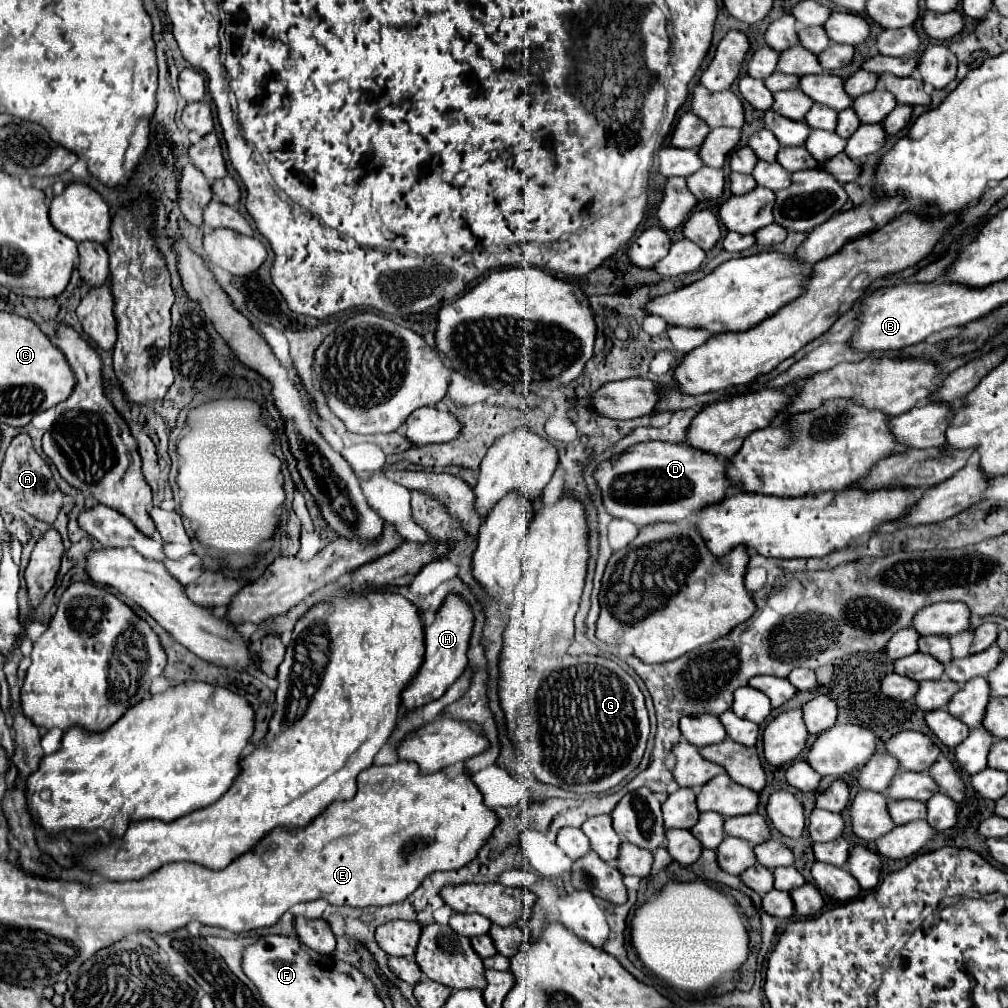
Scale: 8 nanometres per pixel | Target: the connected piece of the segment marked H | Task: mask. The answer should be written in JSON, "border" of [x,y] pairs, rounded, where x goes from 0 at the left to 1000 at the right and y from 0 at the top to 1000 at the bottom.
{"border":[[[446,587],[435,605],[431,617],[423,623],[423,649],[421,657],[409,675],[409,679],[399,687],[399,706],[411,700],[419,700],[423,696],[435,694],[444,681],[448,681],[456,669],[460,667],[464,659],[464,643],[466,643],[466,631],[470,621],[470,607],[468,601],[462,597],[460,591]]]}

